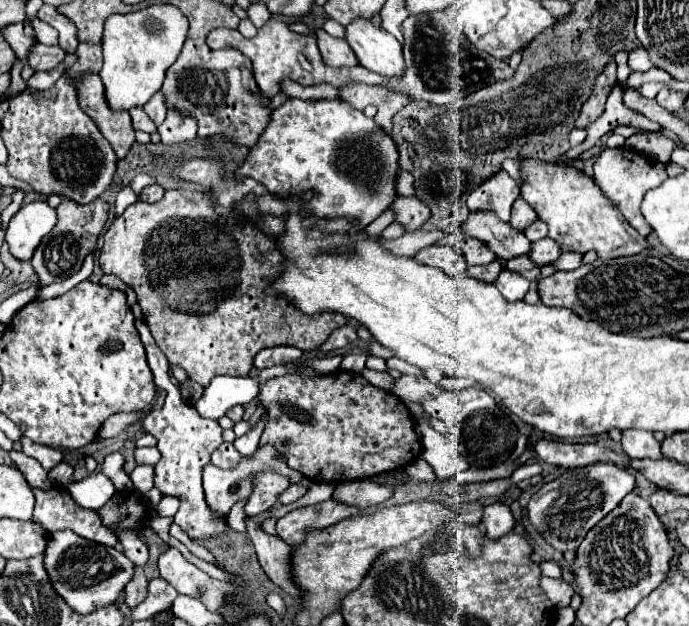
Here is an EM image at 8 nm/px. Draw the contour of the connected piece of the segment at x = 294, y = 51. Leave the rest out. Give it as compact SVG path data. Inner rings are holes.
M270 17L260 29L258 35L252 39L242 37L236 29L214 29L208 33L206 37L208 47L210 49L222 49L222 47L236 47L240 49L246 57L252 59L252 67L254 67L254 77L256 83L262 91L262 95L266 97L274 97L280 93L280 83L284 79L292 79L300 85L320 85L320 83L330 83L332 87L340 89L348 83L366 83L366 85L382 85L384 77L378 73L372 73L364 67L354 67L354 69L328 69L322 63L318 45L316 45L316 37L314 35L300 35L288 29L288 25L278 19L278 17Z

